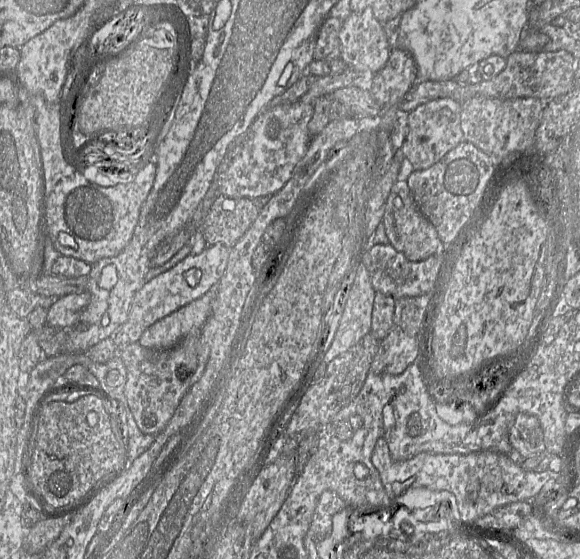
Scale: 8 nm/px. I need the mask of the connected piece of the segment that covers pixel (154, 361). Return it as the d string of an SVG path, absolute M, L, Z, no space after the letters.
M202 327L170 349L151 349L139 342L121 349L120 357L127 369L125 396L136 424L143 433L159 434L172 418L183 396L202 375L199 366L204 365L206 359L203 359L201 346L210 336L201 332Z

